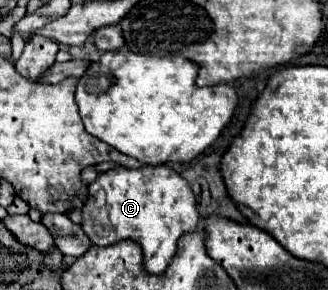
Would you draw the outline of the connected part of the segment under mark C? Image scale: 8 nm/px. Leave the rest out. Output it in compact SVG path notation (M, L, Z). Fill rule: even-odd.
M145 164L135 170L117 166L101 172L97 180L89 184L81 228L95 246L109 246L125 238L139 242L143 248L145 270L149 274L161 274L177 252L177 240L185 232L195 230L197 222L197 200L189 182L169 166Z

